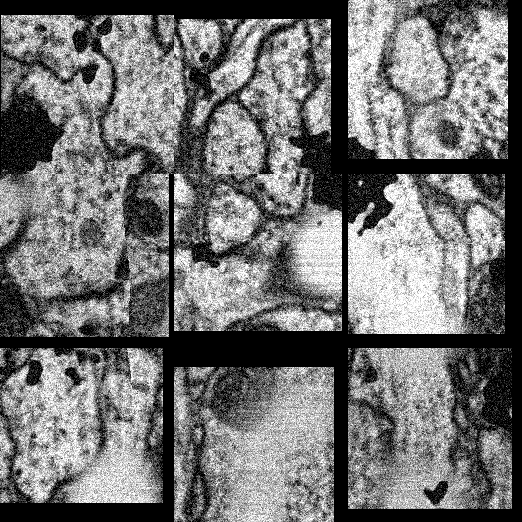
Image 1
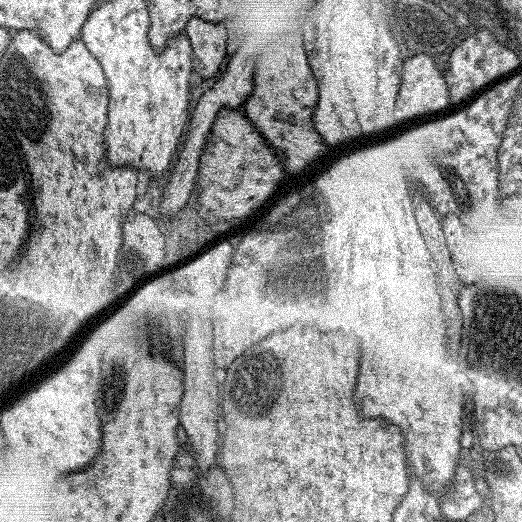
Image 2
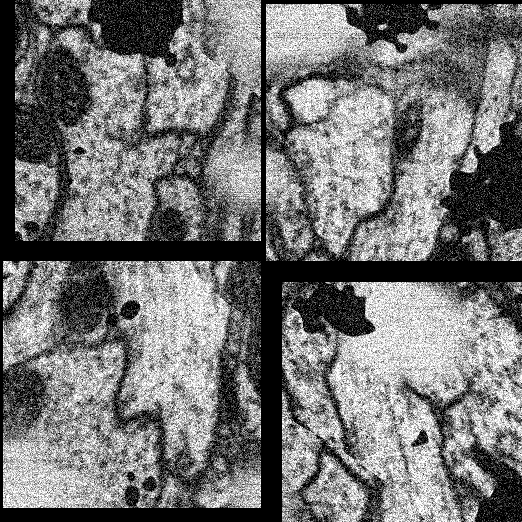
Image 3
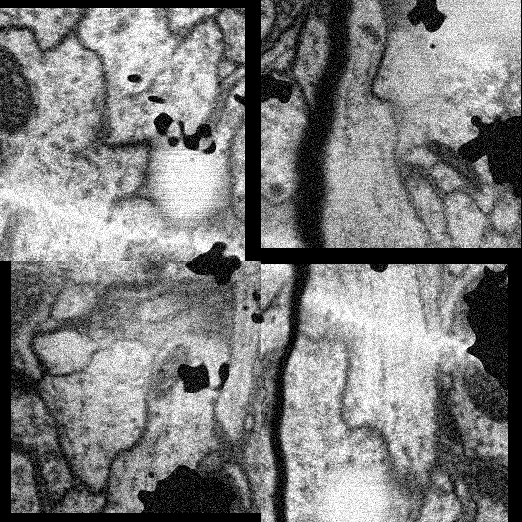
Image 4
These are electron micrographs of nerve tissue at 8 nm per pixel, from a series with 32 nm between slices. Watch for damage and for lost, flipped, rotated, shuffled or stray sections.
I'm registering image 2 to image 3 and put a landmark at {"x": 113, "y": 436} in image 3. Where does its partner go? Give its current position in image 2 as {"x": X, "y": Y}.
{"x": 355, "y": 425}

